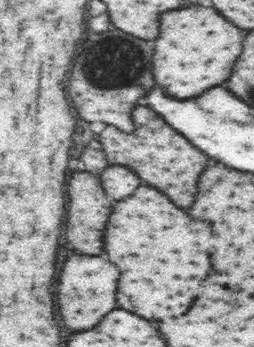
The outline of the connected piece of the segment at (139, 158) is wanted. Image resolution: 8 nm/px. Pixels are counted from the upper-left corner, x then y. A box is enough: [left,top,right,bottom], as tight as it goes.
[99,106,209,208]

